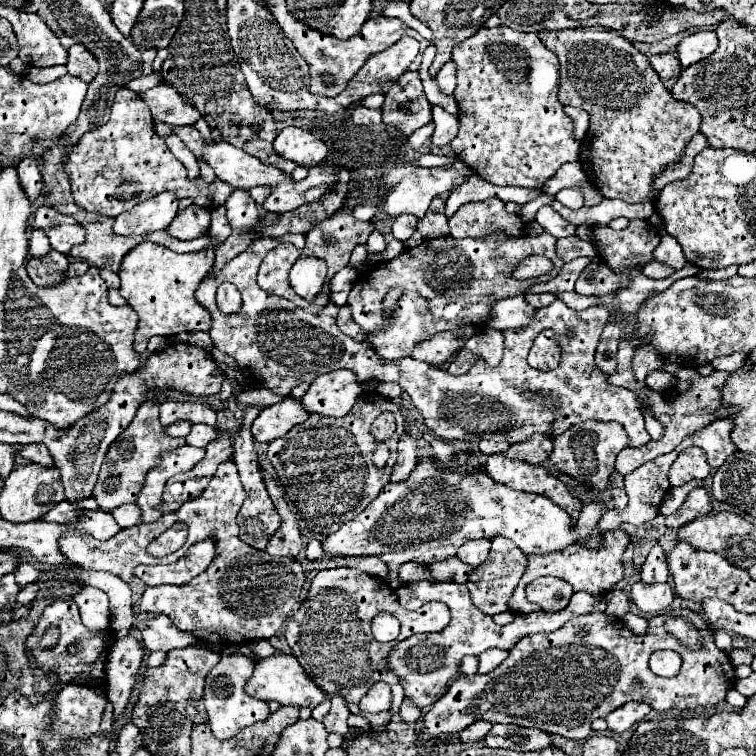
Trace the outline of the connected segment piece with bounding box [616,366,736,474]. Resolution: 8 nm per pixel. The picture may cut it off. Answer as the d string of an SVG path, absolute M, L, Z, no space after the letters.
M679 367L676 372L676 377L688 382L690 388L684 392L684 394L678 394L672 402L666 402L658 392L654 390L648 390L648 400L652 402L652 414L656 414L660 420L662 420L662 426L664 426L664 434L660 440L656 442L648 442L646 446L640 446L640 448L624 448L618 458L616 458L616 470L620 474L628 474L632 470L636 470L636 466L642 466L646 464L648 460L654 460L656 456L664 454L664 452L670 452L674 450L682 438L686 438L688 434L694 434L696 430L702 430L704 426L708 426L710 422L714 420L720 420L720 418L728 418L732 414L736 414L736 408L730 406L730 404L724 404L722 400L722 388L726 384L730 374L726 372L714 372L710 376L700 376L698 370L688 367Z

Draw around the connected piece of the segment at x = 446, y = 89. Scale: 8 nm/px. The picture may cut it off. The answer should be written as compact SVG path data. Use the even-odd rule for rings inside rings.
M448 60L440 68L436 80L438 80L438 86L440 86L440 90L444 94L452 94L454 92L454 88L456 88L456 68L454 68L454 60Z

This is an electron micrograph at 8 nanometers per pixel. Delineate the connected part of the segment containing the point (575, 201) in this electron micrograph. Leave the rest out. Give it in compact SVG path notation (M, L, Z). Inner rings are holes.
M564 188L556 194L556 200L562 202L570 210L580 210L584 206L584 196L578 188Z

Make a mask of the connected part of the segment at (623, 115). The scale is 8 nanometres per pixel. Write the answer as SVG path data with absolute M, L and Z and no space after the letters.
M574 28L574 30L556 30L556 32L540 32L538 38L544 42L544 46L548 50L552 50L558 60L560 60L560 90L558 90L558 96L560 96L560 102L562 104L570 104L570 106L578 106L582 110L586 110L590 114L590 128L584 136L584 142L582 142L582 148L580 148L580 164L588 176L588 180L592 182L594 188L598 188L602 192L604 198L620 198L624 202L654 202L658 198L658 192L652 188L652 182L656 176L660 176L660 172L664 172L668 166L680 162L682 158L682 152L686 148L686 144L692 140L692 136L700 130L700 112L696 106L688 104L688 102L678 102L672 98L672 94L666 90L666 86L660 82L658 74L654 72L654 68L650 66L648 58L630 42L626 40L624 36L620 36L616 30L608 30L608 28Z

